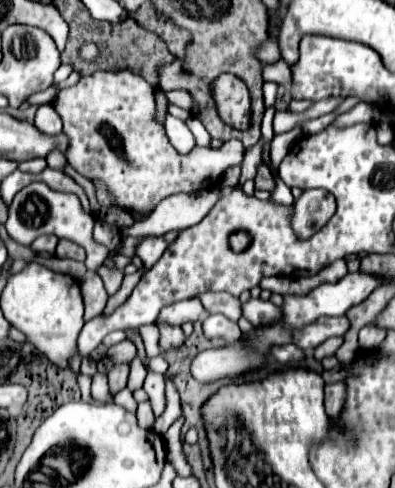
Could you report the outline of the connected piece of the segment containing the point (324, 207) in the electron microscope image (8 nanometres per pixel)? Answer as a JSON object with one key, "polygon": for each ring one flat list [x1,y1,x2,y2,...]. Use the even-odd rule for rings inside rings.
{"polygon":[[306,189,300,199,294,201,292,229,298,237,310,237,322,229,336,213,336,199,326,189]]}

